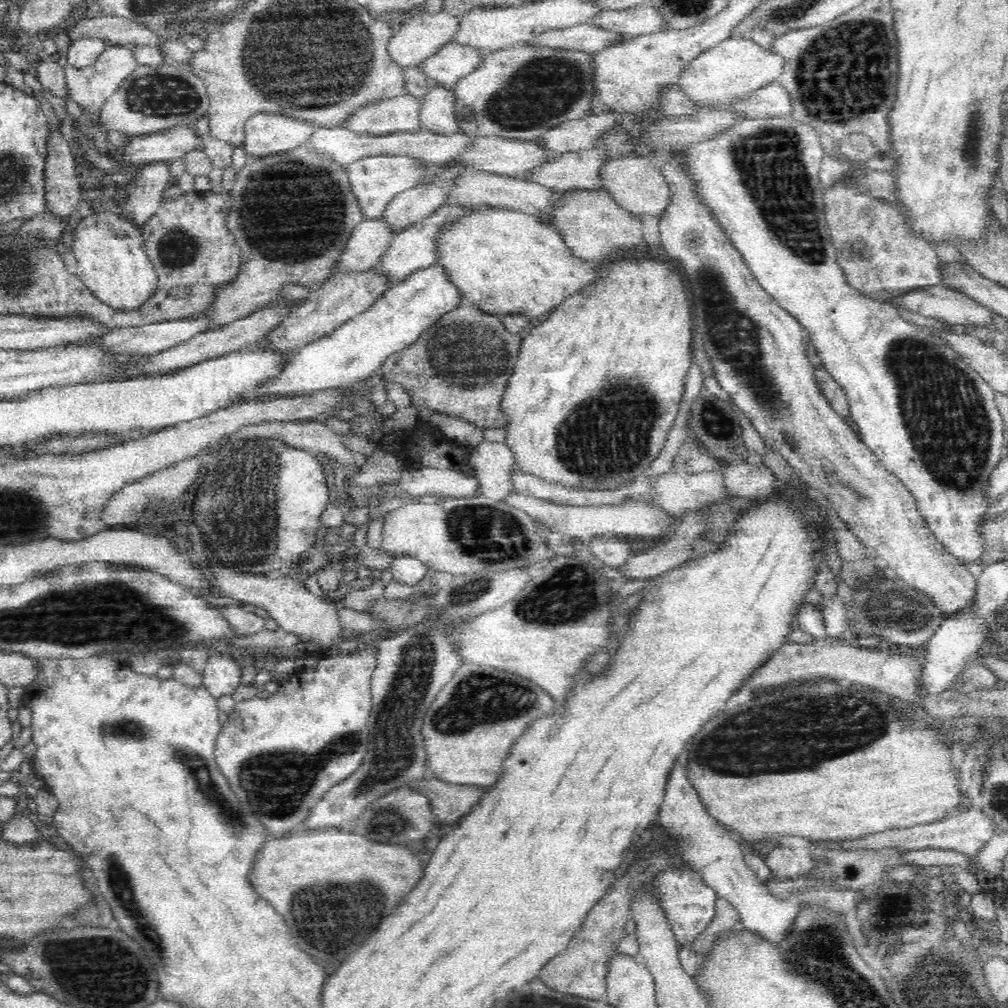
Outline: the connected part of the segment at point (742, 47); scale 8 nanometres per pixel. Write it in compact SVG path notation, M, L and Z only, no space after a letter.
M730 37L699 51L690 62L684 63L682 70L678 72L677 84L682 93L693 102L704 106L722 106L773 83L780 70L782 57L778 57L776 53L763 49L752 39Z

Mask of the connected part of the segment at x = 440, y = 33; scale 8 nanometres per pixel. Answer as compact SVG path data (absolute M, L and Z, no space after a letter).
M440 12L440 14L422 14L422 16L406 15L399 17L390 34L390 42L386 44L386 52L392 60L403 69L418 67L428 56L432 56L440 46L447 43L451 32L455 30L455 16Z

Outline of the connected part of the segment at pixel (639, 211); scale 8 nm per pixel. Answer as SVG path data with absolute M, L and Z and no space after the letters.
M629 154L626 158L607 159L598 168L602 187L610 191L616 202L635 216L648 214L659 218L670 204L670 186L657 163L649 157Z

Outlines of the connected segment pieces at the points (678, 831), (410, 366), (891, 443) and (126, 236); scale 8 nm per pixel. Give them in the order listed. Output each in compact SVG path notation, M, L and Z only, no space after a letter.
M680 763L674 765L669 774L658 818L663 830L677 840L676 853L691 864L691 868L717 892L719 898L725 898L734 906L745 929L762 941L770 942L770 945L781 945L790 934L794 934L802 909L790 899L776 898L756 873L746 866L739 842L709 815Z
M462 304L442 314L406 348L390 354L382 362L378 378L405 386L414 407L425 406L448 416L459 416L482 429L505 428L510 420L509 415L501 408L501 402L515 369L522 341L520 333L511 333L498 315L491 315L476 307L466 307Z
M790 116L763 119L741 118L732 122L730 126L726 126L726 130L711 135L710 138L699 139L697 142L670 145L664 156L673 162L681 170L683 176L686 176L687 180L690 181L690 186L694 189L694 196L698 197L698 204L710 209L710 216L720 227L720 230L726 233L726 237L730 239L730 244L734 245L734 248L742 255L746 267L752 271L760 286L769 292L774 300L803 326L812 344L816 347L822 366L844 389L848 405L850 405L849 416L858 426L860 440L870 448L875 458L882 462L882 467L894 478L902 481L903 486L906 486L906 489L915 499L918 513L922 515L926 521L926 526L930 532L934 533L936 540L942 543L944 551L954 557L956 561L960 561L967 569L979 571L982 569L979 566L982 565L985 548L988 548L985 546L985 535L981 533L981 526L988 520L986 517L988 506L993 505L993 498L990 496L990 475L1004 459L1007 450L1006 428L1002 415L994 402L994 390L970 365L964 363L960 359L960 355L956 351L952 351L940 337L932 335L928 328L906 321L892 302L870 299L846 284L846 277L843 276L842 267L837 263L836 247L832 242L824 216L823 188L818 178L818 171L820 170L820 161L826 153L822 149L819 136L820 134L816 129L806 123L796 121Z
M108 210L106 212L93 211L76 226L74 231L72 248L74 258L76 258L76 275L82 279L82 282L100 302L116 310L134 310L136 306L142 306L146 298L150 298L151 291L158 282L158 277L154 274L154 265L150 265L142 249L143 243L144 237L142 237L141 230L131 224L127 218Z

